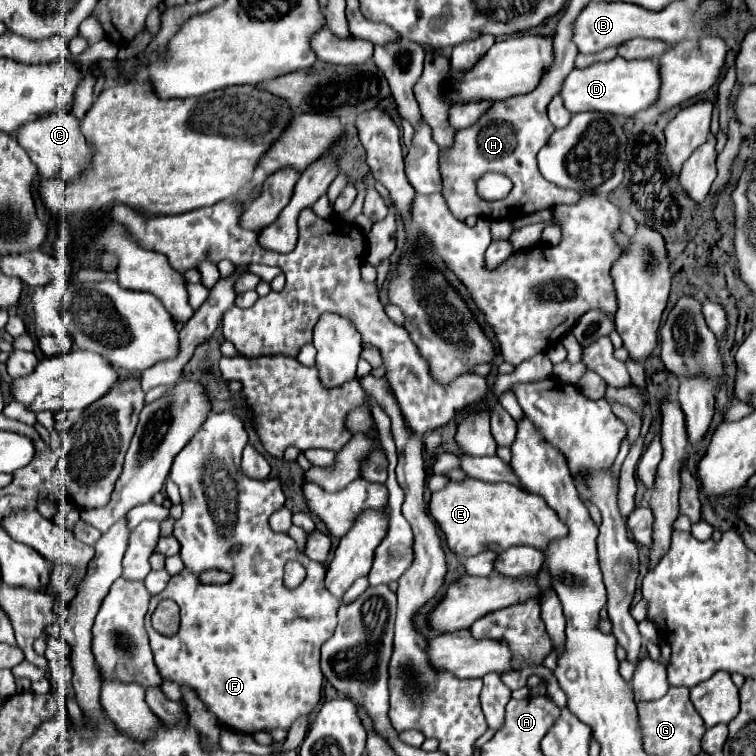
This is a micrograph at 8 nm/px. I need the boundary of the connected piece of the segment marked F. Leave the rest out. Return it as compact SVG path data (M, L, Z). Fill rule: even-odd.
M214 413L176 455L170 479L180 487L184 513L174 521L172 535L180 541L180 557L186 569L170 579L164 593L152 597L146 613L146 631L150 635L150 647L162 679L190 687L208 711L216 715L220 725L232 727L240 733L256 733L276 727L288 731L298 717L312 713L322 699L320 647L336 629L336 611L340 601L324 587L326 567L300 553L292 537L274 533L268 527L268 517L284 507L284 493L278 479L268 477L256 481L242 473L240 457L246 443L246 429L236 415ZM288 561L300 561L308 571L298 589L288 589L282 583L284 565ZM204 569L226 571L232 579L224 585L202 585L198 581L198 573ZM162 599L174 599L180 607L180 631L172 637L156 633L150 625L150 615Z

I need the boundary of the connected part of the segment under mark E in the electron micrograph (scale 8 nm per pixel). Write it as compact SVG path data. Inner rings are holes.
M466 479L462 483L450 481L442 491L432 493L430 515L434 517L434 521L442 529L448 547L458 557L464 557L464 559L472 557L472 555L478 555L482 551L502 553L502 551L506 551L510 547L516 547L516 545L530 545L534 549L546 551L548 545L554 539L560 539L560 537L568 535L568 527L542 501L542 497L538 497L534 493L528 493L528 491L524 491L520 487L514 487L510 483L484 483L484 481L478 481L478 479Z

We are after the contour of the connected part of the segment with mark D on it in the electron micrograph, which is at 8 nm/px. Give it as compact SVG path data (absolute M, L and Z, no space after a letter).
M616 57L608 63L594 63L586 69L574 69L566 77L560 95L570 113L600 111L600 113L634 117L636 113L654 107L658 101L658 95L660 95L660 69L658 67L660 65L656 59L626 61L622 57Z

